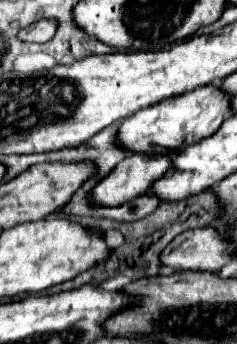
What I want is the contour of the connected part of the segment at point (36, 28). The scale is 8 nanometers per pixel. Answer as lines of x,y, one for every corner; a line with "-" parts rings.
39,20
39,22
33,22
27,28
23,28
17,36
23,42
47,42
49,38
53,38
55,30
57,30
55,20

